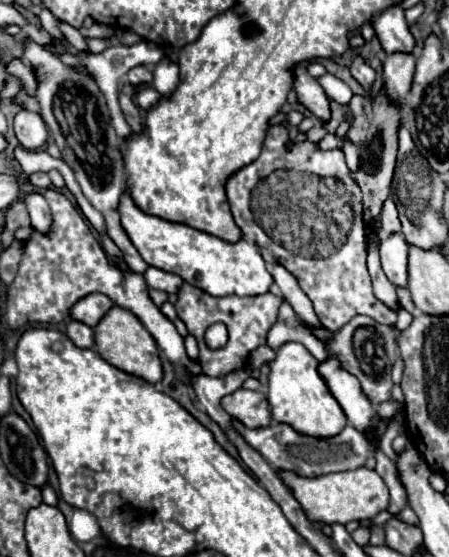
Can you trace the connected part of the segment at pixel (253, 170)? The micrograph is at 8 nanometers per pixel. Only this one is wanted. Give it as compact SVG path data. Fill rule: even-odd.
M283 124L269 126L259 158L233 174L225 188L231 214L241 228L243 238L259 246L267 262L283 262L283 266L291 270L327 330L337 332L357 314L371 316L379 324L395 324L397 312L381 304L371 292L365 250L367 238L363 232L365 224L359 198L361 190L349 174L343 150L323 152L307 140L287 150L287 128ZM347 194L353 198L351 206Z

